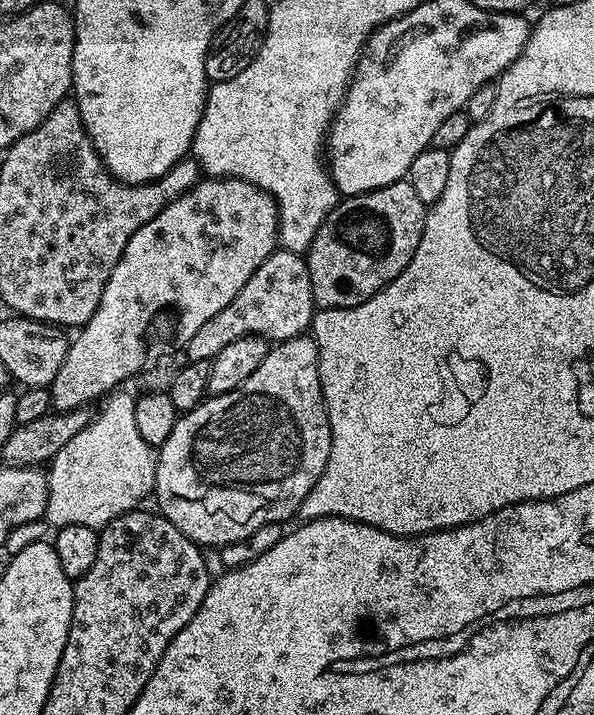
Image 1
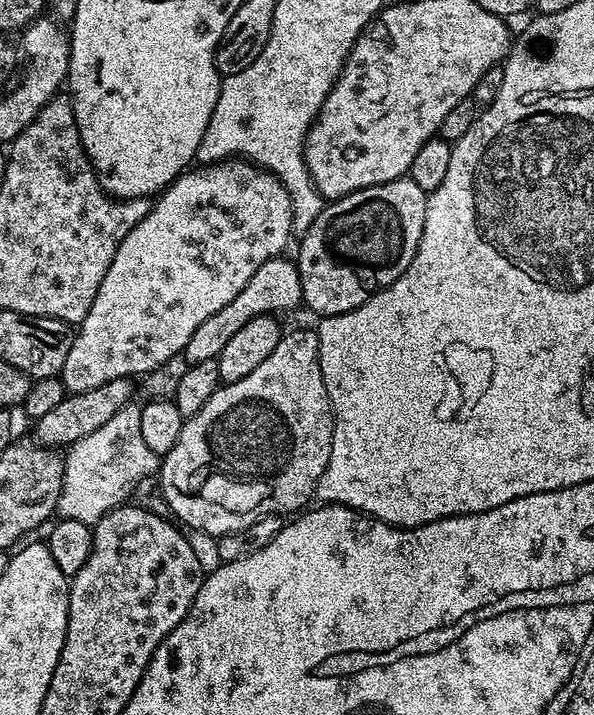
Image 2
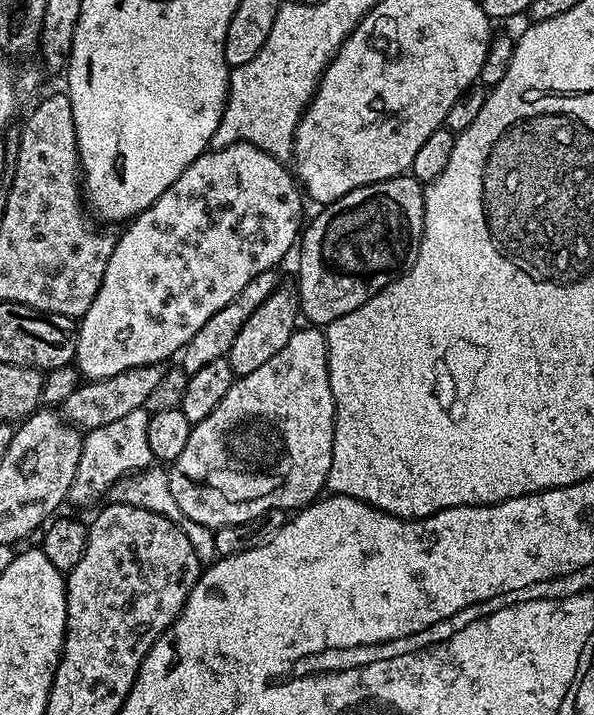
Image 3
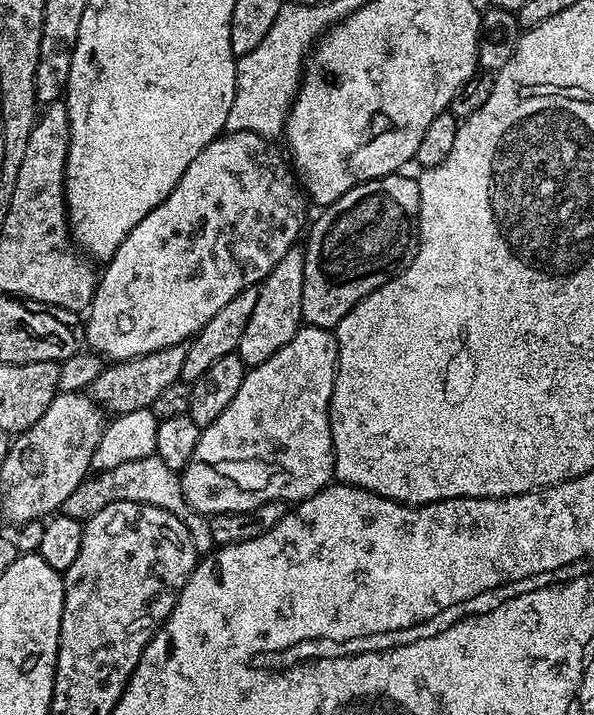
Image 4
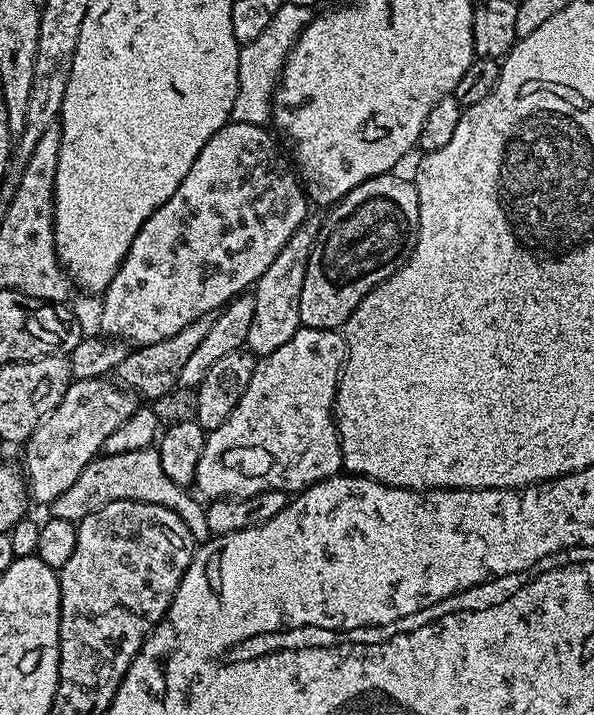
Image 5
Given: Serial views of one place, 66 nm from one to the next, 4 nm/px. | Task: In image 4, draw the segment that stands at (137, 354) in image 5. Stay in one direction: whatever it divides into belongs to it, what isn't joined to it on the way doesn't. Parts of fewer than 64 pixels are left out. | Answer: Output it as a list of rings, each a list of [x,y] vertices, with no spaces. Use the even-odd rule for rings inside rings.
[[[188,344],[166,346],[162,350],[154,350],[150,354],[142,354],[138,358],[118,360],[109,363],[94,378],[90,395],[105,413],[121,416],[130,410],[151,408],[154,398],[166,390],[166,386],[177,383],[182,374],[182,366],[186,361]]]

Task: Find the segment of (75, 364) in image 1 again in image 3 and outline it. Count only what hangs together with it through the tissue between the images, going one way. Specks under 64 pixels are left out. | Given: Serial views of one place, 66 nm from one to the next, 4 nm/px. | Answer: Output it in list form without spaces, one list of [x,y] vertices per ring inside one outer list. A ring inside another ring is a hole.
[[[231,144],[225,148],[212,148],[203,152],[186,170],[182,170],[182,178],[174,182],[174,186],[166,189],[153,204],[144,212],[140,212],[127,225],[124,233],[119,233],[114,250],[110,254],[110,262],[106,266],[106,274],[102,278],[102,286],[98,286],[98,294],[94,294],[94,302],[86,314],[79,317],[76,330],[76,359],[74,367],[85,381],[101,380],[110,378],[114,374],[122,374],[122,370],[130,370],[147,364],[164,364],[168,359],[175,357],[226,302],[234,302],[238,298],[238,290],[250,282],[250,278],[258,278],[258,274],[271,272],[277,266],[276,263],[295,249],[298,244],[298,237],[302,232],[302,225],[305,223],[304,216],[305,197],[302,195],[301,185],[295,175],[290,171],[289,165],[283,160],[274,158],[266,150],[262,150],[253,144]]]

